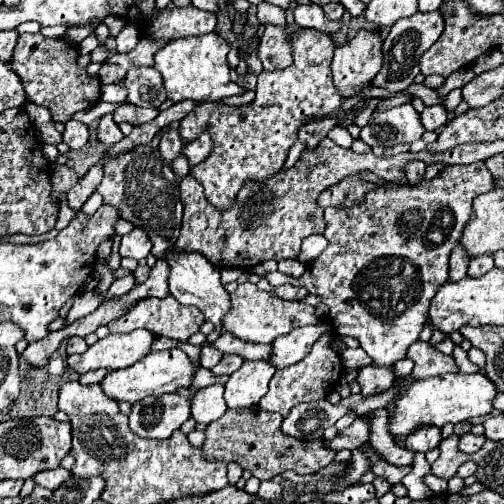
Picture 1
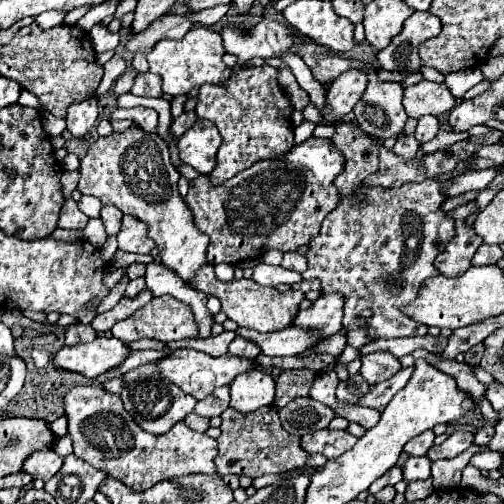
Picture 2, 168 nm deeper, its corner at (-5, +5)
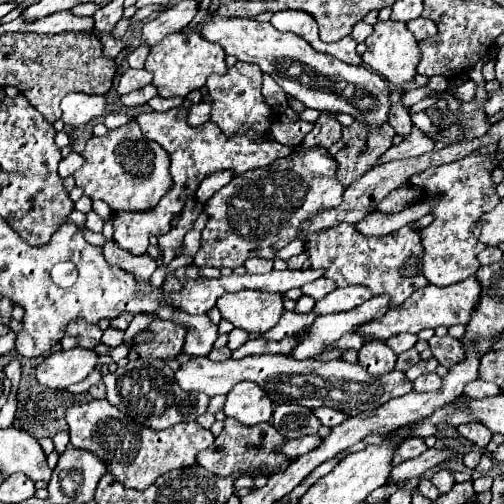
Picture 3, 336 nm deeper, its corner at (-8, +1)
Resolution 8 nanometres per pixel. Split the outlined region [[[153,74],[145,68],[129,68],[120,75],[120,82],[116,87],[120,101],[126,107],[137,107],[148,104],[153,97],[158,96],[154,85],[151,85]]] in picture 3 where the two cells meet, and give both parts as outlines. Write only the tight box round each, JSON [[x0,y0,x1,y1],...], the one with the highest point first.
[[116,68,152,96],[120,84,158,107]]

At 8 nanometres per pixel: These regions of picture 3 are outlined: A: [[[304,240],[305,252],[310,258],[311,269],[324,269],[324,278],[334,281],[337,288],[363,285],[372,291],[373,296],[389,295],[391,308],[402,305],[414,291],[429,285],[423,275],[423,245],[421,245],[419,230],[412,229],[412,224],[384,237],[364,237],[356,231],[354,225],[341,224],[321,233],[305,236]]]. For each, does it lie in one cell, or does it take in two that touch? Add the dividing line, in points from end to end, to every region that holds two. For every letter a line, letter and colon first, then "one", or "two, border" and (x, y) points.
A: one

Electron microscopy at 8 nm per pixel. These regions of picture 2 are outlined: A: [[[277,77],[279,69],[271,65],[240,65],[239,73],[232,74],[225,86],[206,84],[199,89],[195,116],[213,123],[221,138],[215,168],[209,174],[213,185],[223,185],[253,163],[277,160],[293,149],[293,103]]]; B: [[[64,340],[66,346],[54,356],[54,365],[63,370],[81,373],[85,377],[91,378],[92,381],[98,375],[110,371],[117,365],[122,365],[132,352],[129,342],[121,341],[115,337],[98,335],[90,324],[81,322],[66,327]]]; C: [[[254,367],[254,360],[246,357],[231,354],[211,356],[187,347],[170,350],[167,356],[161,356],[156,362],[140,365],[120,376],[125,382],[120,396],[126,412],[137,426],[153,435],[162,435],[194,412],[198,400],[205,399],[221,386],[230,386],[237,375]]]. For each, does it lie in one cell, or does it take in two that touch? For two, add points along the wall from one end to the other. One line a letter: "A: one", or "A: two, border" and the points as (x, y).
A: one
B: two, border (98, 336), (86, 342), (66, 346)
C: two, border (156, 362), (157, 371), (162, 377), (170, 380), (197, 400)

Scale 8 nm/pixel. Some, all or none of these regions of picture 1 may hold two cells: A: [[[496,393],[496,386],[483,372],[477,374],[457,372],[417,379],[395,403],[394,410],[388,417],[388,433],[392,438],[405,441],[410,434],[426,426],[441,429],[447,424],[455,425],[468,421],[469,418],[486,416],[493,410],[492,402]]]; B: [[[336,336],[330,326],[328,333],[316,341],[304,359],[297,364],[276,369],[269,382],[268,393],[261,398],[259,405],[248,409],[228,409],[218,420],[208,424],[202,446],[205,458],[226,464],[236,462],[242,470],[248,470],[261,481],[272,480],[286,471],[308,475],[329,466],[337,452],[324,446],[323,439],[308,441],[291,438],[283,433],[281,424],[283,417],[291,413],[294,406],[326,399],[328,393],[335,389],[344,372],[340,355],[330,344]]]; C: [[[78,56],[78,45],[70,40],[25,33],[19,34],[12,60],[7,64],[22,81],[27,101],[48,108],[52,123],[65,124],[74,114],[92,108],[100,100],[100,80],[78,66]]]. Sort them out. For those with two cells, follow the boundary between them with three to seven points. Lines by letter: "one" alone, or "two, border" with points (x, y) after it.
A: one
B: two, border (258, 406), (262, 409), (275, 411), (283, 416)
C: one

